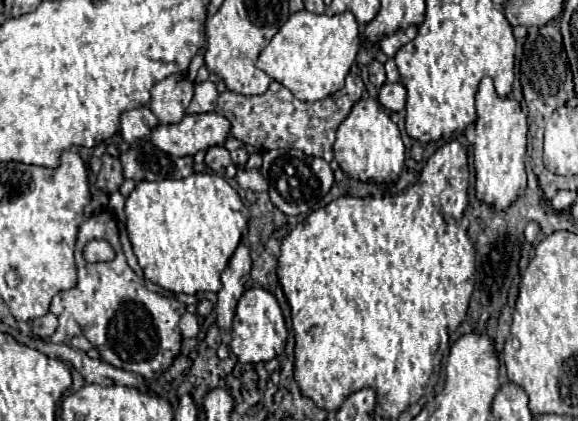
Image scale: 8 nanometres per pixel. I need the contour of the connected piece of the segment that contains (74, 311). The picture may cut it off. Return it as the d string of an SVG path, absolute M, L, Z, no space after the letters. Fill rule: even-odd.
M109 209L95 213L81 225L77 235L75 261L79 269L77 287L59 293L51 301L51 313L55 313L59 319L59 329L55 331L51 341L70 344L73 337L83 335L99 351L105 363L127 369L131 373L139 373L147 381L159 379L179 355L179 319L185 313L185 303L181 303L177 297L165 297L149 291L143 285L143 279L125 261L117 235L117 221ZM93 239L109 241L115 251L115 259L107 263L87 263L83 259L83 249ZM91 305L95 309L95 315Z

